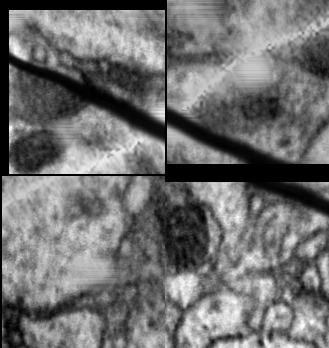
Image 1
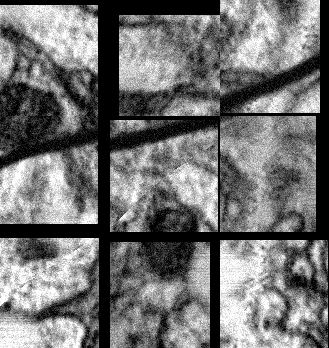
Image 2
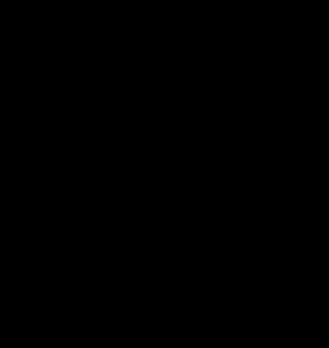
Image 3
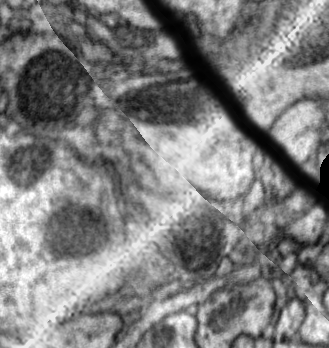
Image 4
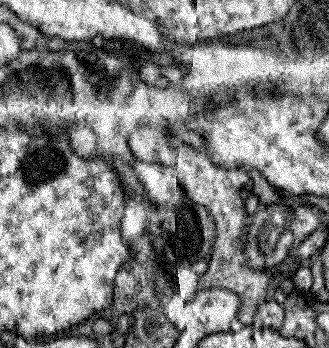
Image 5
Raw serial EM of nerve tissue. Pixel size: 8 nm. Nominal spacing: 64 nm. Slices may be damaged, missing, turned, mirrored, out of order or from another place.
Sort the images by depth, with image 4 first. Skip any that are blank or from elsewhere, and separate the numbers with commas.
4, 2, 1, 5

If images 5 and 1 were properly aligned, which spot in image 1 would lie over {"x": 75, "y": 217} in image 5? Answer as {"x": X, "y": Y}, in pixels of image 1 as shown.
{"x": 78, "y": 182}

